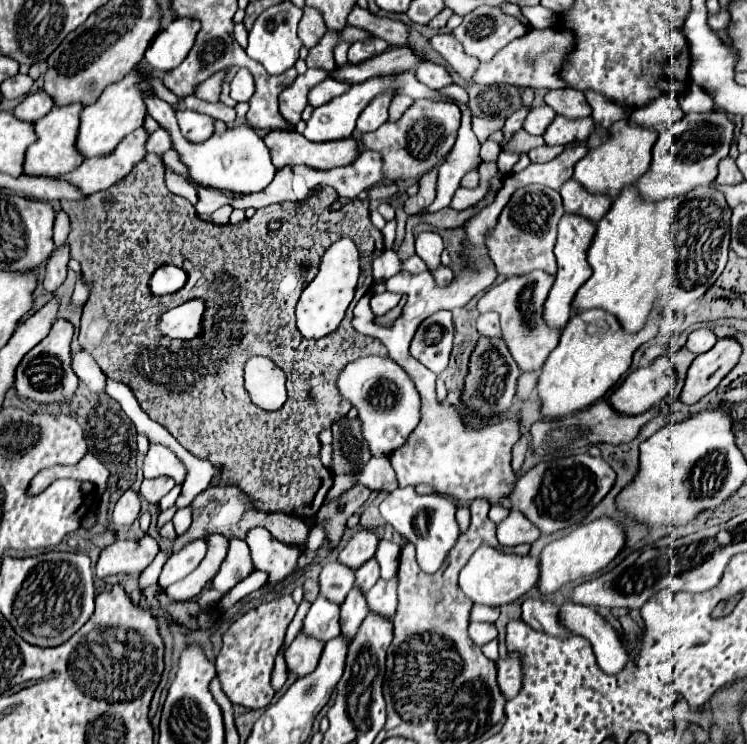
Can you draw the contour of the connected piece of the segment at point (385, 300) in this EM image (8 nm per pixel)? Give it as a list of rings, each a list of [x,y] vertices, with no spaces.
[[[383,292],[379,296],[371,298],[371,308],[377,316],[383,316],[385,312],[389,312],[391,308],[395,308],[401,300],[401,294],[393,294],[393,292]]]

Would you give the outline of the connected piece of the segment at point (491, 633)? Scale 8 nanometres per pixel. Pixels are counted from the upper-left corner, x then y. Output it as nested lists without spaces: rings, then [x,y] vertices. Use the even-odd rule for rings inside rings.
[[[471,624],[469,626],[469,636],[471,636],[471,640],[475,642],[475,644],[479,644],[479,646],[483,646],[483,644],[487,644],[487,642],[491,642],[495,636],[497,636],[497,628],[493,626],[493,624]]]

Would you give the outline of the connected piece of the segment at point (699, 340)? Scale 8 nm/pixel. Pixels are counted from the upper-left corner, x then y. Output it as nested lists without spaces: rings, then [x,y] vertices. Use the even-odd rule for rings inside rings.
[[[699,328],[699,330],[693,330],[693,332],[689,334],[685,346],[687,346],[691,352],[695,352],[695,354],[703,354],[703,352],[711,350],[711,348],[715,346],[715,342],[717,342],[717,336],[715,336],[713,330],[709,330],[709,328]]]

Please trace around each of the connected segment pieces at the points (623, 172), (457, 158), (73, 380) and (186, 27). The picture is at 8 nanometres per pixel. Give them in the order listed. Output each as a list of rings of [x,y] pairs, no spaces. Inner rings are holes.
[[[615,122],[609,128],[609,132],[611,132],[611,138],[605,144],[601,144],[599,148],[591,148],[589,154],[575,164],[573,180],[577,180],[587,192],[605,194],[615,200],[625,186],[635,184],[639,176],[643,176],[649,170],[651,148],[657,142],[659,132],[641,128],[641,126],[631,126],[625,122]]]
[[[455,102],[461,112],[463,112],[463,122],[459,128],[459,136],[455,146],[451,148],[451,152],[447,154],[447,158],[443,160],[443,164],[439,166],[439,180],[437,180],[437,198],[435,202],[427,208],[427,210],[441,210],[445,206],[449,206],[455,190],[459,188],[461,178],[471,172],[477,170],[481,166],[481,144],[475,138],[473,130],[471,130],[471,112],[467,112],[469,108],[465,108],[461,102]]]
[[[59,318],[59,320],[55,320],[49,336],[41,344],[37,344],[33,348],[33,352],[25,354],[25,358],[17,366],[17,374],[15,374],[15,388],[21,398],[37,402],[39,406],[63,404],[73,398],[73,394],[81,386],[81,380],[77,380],[77,374],[73,372],[73,366],[71,366],[73,332],[75,332],[75,326],[69,320]]]
[[[175,18],[161,30],[145,52],[145,62],[159,74],[179,66],[193,48],[199,22],[195,18]]]

